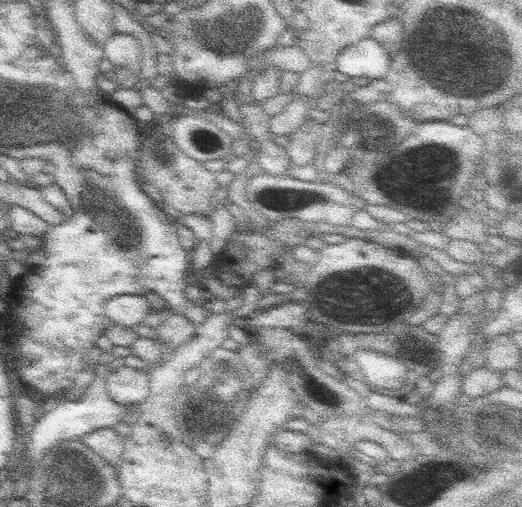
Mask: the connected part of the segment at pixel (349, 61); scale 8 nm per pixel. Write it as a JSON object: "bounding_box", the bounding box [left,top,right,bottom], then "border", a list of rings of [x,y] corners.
{"bounding_box":[337,36,390,81],"border":[[[368,36],[344,48],[337,60],[338,72],[350,78],[373,81],[382,78],[390,66],[390,52]]]}

